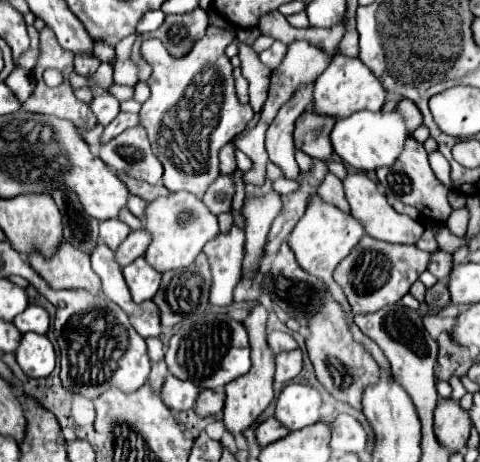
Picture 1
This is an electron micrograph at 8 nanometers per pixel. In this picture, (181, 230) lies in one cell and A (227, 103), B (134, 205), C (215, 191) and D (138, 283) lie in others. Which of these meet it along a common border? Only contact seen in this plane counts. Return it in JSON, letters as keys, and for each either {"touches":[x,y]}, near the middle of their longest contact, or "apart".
{"A":{"touches":[187,191]},"B":{"touches":[144,211]},"C":{"touches":[208,208]},"D":{"touches":[152,266]}}

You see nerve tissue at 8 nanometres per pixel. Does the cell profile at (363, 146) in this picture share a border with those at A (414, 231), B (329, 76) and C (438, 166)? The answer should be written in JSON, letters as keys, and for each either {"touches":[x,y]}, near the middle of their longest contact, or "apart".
{"A":{"touches":[361,171]},"B":{"touches":[357,111]},"C":"apart"}

